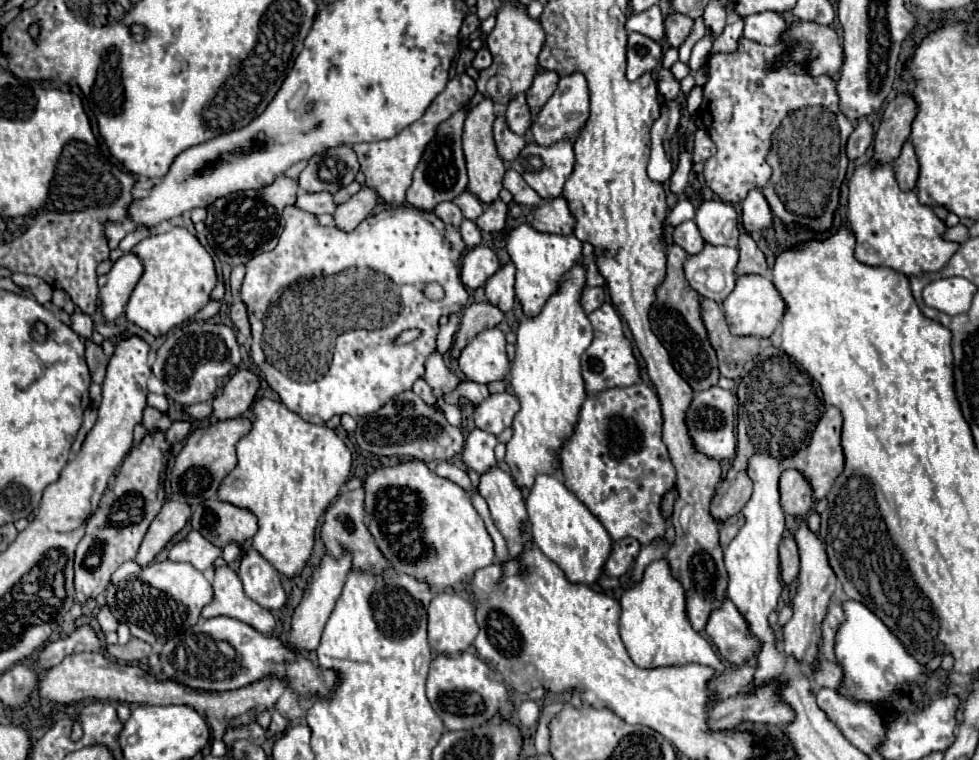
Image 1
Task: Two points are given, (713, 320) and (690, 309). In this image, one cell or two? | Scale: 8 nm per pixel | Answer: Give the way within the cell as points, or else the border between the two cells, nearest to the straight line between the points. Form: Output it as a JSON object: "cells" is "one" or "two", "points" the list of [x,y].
{"cells":"two","points":[[701,298],[702,321],[704,322],[710,345],[712,345],[716,352],[718,369],[721,375]]}

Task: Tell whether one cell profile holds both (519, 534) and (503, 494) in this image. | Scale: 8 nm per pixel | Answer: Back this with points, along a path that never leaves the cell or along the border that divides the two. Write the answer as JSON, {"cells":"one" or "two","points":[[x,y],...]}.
{"cells":"one","points":[[510,515]]}

